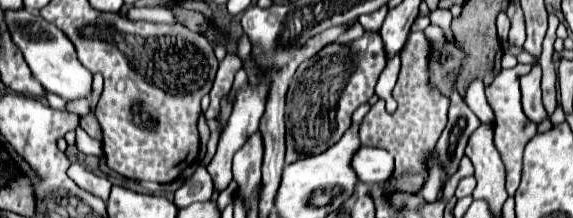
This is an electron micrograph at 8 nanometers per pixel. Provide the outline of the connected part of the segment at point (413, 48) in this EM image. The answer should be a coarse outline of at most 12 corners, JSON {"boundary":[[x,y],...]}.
{"boundary":[[411,32],[393,88],[377,100],[363,146],[395,158],[385,194],[417,194],[447,124],[449,98],[429,84],[429,40]]}

